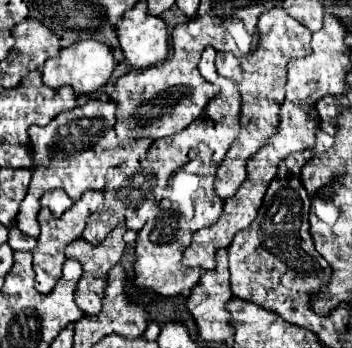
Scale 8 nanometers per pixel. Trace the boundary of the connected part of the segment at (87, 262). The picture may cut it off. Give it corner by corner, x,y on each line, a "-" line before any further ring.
117,226
117,228
115,228
103,242
99,242
99,244
91,244
91,242
87,242
85,238
79,238
79,240
71,242
71,244
65,248
65,256
79,260
81,266
83,266
83,276
81,276
79,286
77,286
77,292
75,292
75,302
83,308
85,314
97,314
97,312
101,310
103,296
105,296
105,286
107,286
107,274
109,274
109,270
119,262
123,250
125,250
125,240
123,240
125,230
127,230
127,228

